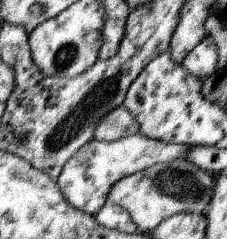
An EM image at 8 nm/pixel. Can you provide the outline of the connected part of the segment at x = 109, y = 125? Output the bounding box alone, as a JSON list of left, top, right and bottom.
[94,106,141,141]

